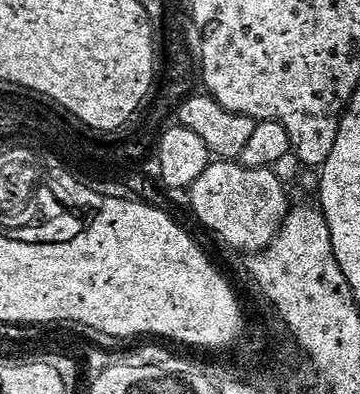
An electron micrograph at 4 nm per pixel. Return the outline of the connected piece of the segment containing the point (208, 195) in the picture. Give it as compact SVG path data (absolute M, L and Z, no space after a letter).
M216 159L189 189L196 218L207 228L220 224L232 232L227 240L229 247L240 248L246 254L262 252L275 241L289 211L287 192L275 174L270 168L244 168L233 160Z

